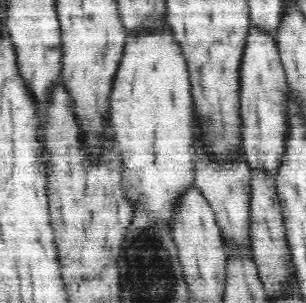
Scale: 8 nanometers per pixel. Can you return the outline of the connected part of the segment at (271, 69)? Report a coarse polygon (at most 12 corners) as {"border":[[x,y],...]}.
{"border":[[250,25],[239,78],[243,157],[275,177],[288,83],[275,37]]}

